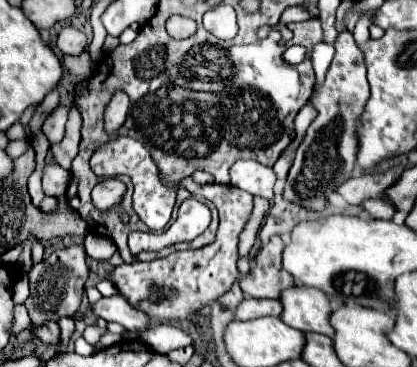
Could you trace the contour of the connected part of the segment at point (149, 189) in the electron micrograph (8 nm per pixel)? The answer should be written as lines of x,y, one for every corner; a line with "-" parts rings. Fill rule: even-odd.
115,135
105,145
101,145
93,157
91,157
91,169
97,177
115,177
115,175
129,175
135,191
133,191
133,209
139,215
139,219
150,230
158,231
164,228
171,219
173,203
175,203
175,191
171,187
165,187
159,181
159,171
149,155
149,151
135,139
127,135

